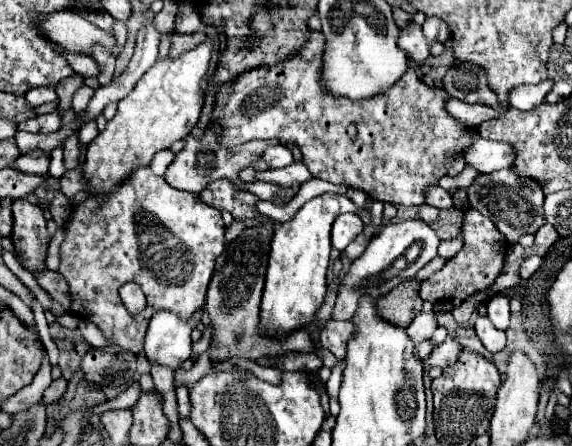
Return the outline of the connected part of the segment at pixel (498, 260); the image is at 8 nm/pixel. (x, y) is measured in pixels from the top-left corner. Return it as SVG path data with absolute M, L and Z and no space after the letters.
M475 208L465 210L461 236L463 236L463 248L457 252L457 256L447 260L447 264L439 272L435 272L431 278L423 280L419 290L423 300L431 300L432 303L455 298L465 300L473 296L475 292L483 292L491 288L491 284L495 284L497 276L501 274L509 244L491 220L483 218Z

